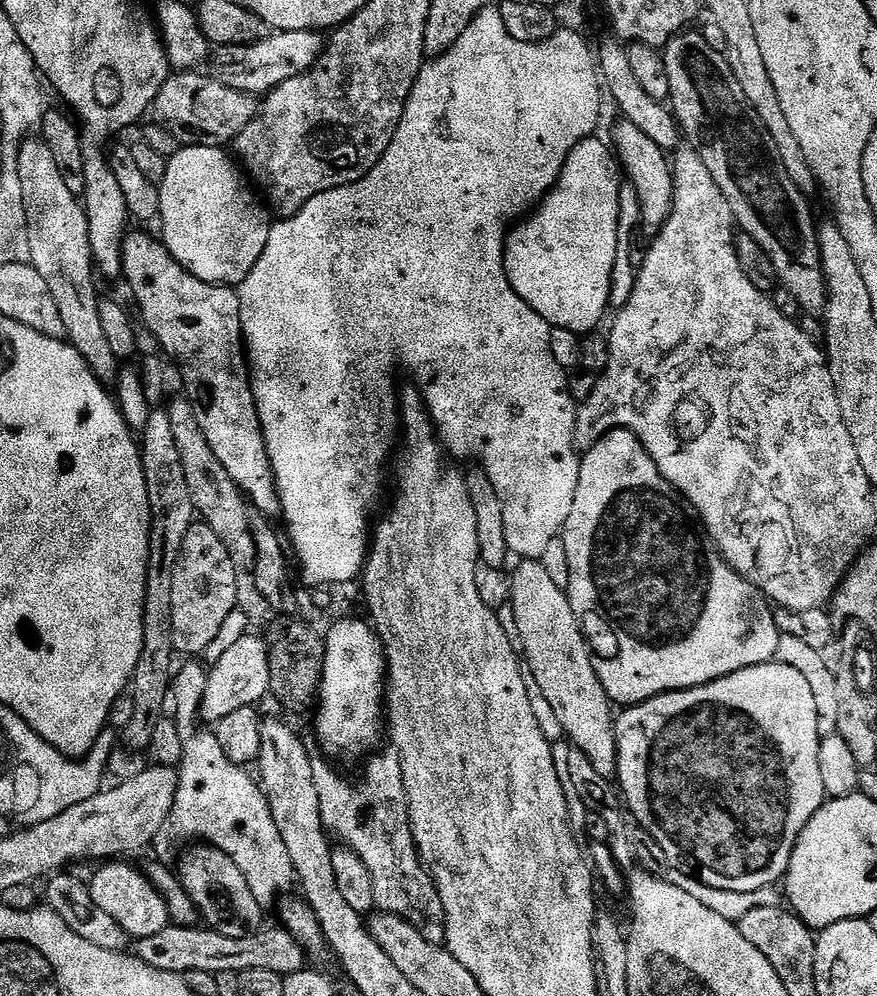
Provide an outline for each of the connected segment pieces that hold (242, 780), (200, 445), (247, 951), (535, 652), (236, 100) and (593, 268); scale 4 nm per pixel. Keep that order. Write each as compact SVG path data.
M184 662L181 668L179 665L175 669L172 678L170 700L174 708L176 704L174 719L182 734L184 759L178 765L180 782L178 794L174 794L174 806L154 841L155 859L171 861L171 856L177 855L176 844L182 843L184 836L196 836L192 838L207 841L234 858L238 870L246 874L246 882L250 882L250 891L254 898L258 898L261 909L268 910L291 889L288 888L291 884L293 887L296 880L294 862L290 862L286 842L282 842L282 834L278 834L274 814L270 814L268 797L264 795L257 777L253 773L251 776L247 767L226 758L226 750L222 750L215 731L203 732L200 729L200 707L206 694L207 677L208 668L203 663Z
M181 398L166 408L170 424L174 426L174 440L178 442L178 454L182 454L182 466L186 469L186 484L194 498L199 519L222 538L222 546L230 550L230 562L241 573L251 573L256 562L256 546L252 533L253 513L250 505L240 492L240 487L226 474L226 466L214 458L214 450L210 450L210 442L206 442L206 434L202 434L202 426L198 426L198 418L194 414L191 400Z
M169 923L168 927L158 930L158 934L150 934L150 938L136 940L134 954L139 960L146 962L146 966L154 966L154 970L181 974L190 970L215 973L222 970L238 973L246 970L274 970L274 974L286 977L306 966L304 945L282 926L261 926L257 932L251 932L246 938L226 938L226 934L211 927L200 927L184 928L181 924Z
M521 559L519 563L516 573L513 571L510 576L510 601L525 646L523 659L534 670L542 694L554 706L565 737L590 758L598 774L615 777L619 764L614 705L594 670L592 652L580 629L580 619L570 606L567 591L550 579L540 560Z
M180 70L169 75L156 96L155 119L184 146L224 148L231 145L254 122L258 100L244 92L226 86L215 75L203 76L200 70Z
M589 138L574 146L560 175L560 181L527 219L517 223L509 231L508 242L504 246L506 274L518 298L522 298L522 302L526 302L530 310L534 310L553 328L577 334L595 333L604 311L609 311L614 262L618 258L622 169L615 151L596 139Z

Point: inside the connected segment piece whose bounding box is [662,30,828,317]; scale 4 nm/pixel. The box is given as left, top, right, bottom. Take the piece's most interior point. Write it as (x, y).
(708, 103)

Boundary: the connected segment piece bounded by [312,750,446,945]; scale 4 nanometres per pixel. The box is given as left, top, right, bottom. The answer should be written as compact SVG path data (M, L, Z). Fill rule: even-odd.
M392 750L382 753L381 756L376 755L367 757L368 765L365 766L360 780L343 780L326 761L313 759L314 786L318 786L318 806L322 810L322 822L335 839L336 836L340 839L337 841L347 842L360 855L362 862L366 862L366 870L370 870L370 878L374 882L376 908L410 922L410 926L414 926L418 934L426 938L426 942L443 945L446 941L446 910L442 906L442 898L432 880L431 872L425 868L420 853L416 851L399 755Z

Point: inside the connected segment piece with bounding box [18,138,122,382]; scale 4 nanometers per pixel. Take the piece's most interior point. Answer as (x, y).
(58, 226)

